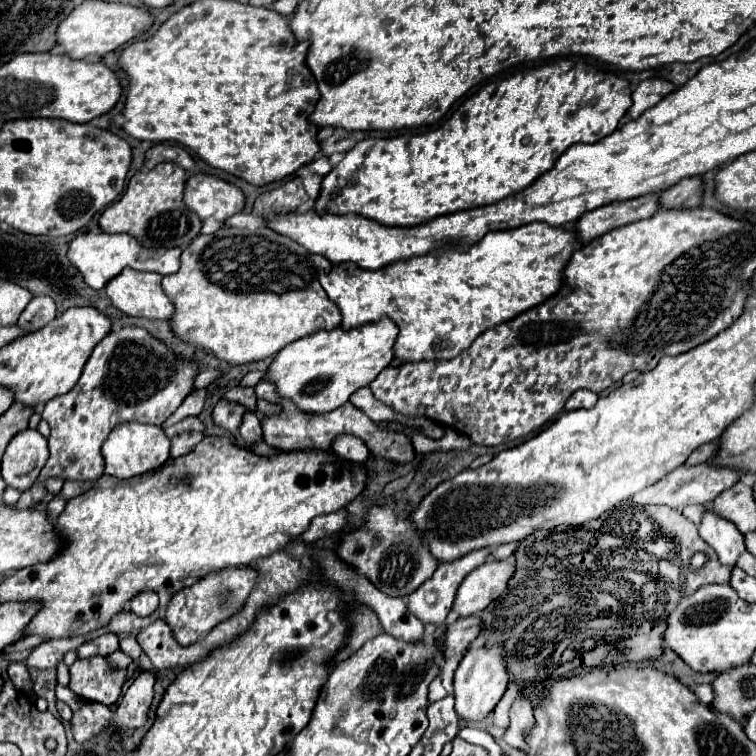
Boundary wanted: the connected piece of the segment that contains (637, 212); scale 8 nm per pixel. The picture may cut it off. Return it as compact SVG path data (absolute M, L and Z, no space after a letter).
M647 194L643 198L625 200L625 202L613 202L595 208L591 212L585 212L575 226L579 242L589 244L589 240L595 240L605 232L611 232L613 228L653 216L657 212L657 202L653 202L653 198L657 198L657 194Z

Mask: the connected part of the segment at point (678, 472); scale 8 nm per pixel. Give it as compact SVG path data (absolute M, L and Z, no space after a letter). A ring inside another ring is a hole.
M697 464L697 466L679 466L675 468L671 474L667 474L665 478L661 478L659 482L655 482L653 486L647 486L645 490L637 492L633 496L635 504L663 504L675 510L681 510L689 504L703 504L707 506L719 492L723 492L725 488L733 486L739 480L739 472L729 470L729 468L715 468L709 464Z

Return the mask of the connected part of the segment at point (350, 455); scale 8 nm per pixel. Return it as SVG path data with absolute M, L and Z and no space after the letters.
M355 436L335 438L333 452L345 460L351 460L351 462L365 462L369 458L369 450L367 450L365 442L361 438L355 438Z

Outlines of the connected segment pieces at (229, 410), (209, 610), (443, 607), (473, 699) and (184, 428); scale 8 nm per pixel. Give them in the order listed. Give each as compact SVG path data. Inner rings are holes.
M219 400L217 406L215 406L215 410L213 410L213 422L219 428L235 434L239 430L241 422L243 422L243 414L245 414L245 408L241 404Z
M229 566L223 570L211 572L205 578L201 578L199 582L195 582L193 586L173 594L167 602L163 620L173 630L175 640L181 646L189 646L189 644L197 642L201 636L209 634L209 630L213 630L219 622L241 612L251 590L255 588L257 580L259 580L259 574L251 566Z
M485 548L485 550L477 550L473 554L465 554L465 558L459 558L457 562L445 562L445 564L439 564L439 568L435 570L435 574L425 582L421 584L415 592L409 594L409 602L407 602L407 608L413 616L417 616L425 626L427 624L445 624L445 616L449 614L451 610L451 604L453 604L453 598L455 598L455 592L461 584L461 580L471 572L475 570L477 566L481 566L485 560L487 560L487 554L491 550Z
M493 646L491 650L487 648L477 648L473 652L467 652L463 660L459 662L455 670L455 680L453 680L453 690L455 690L455 712L463 722L479 722L489 716L489 712L495 708L495 704L501 700L501 696L507 690L509 674L505 672L505 660L503 660L503 648Z
M187 416L181 422L177 422L177 424L173 424L171 428L165 430L165 434L169 438L177 436L177 434L183 434L183 432L203 432L203 422L197 416Z

